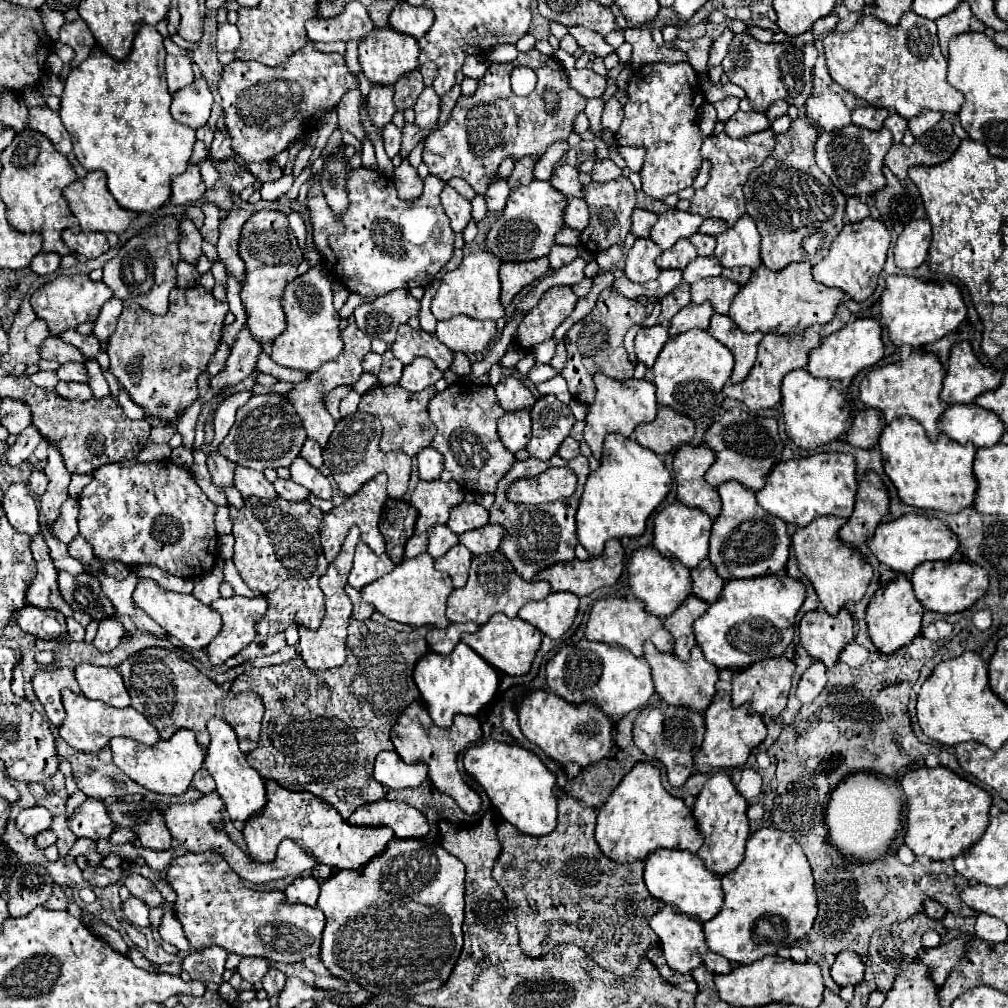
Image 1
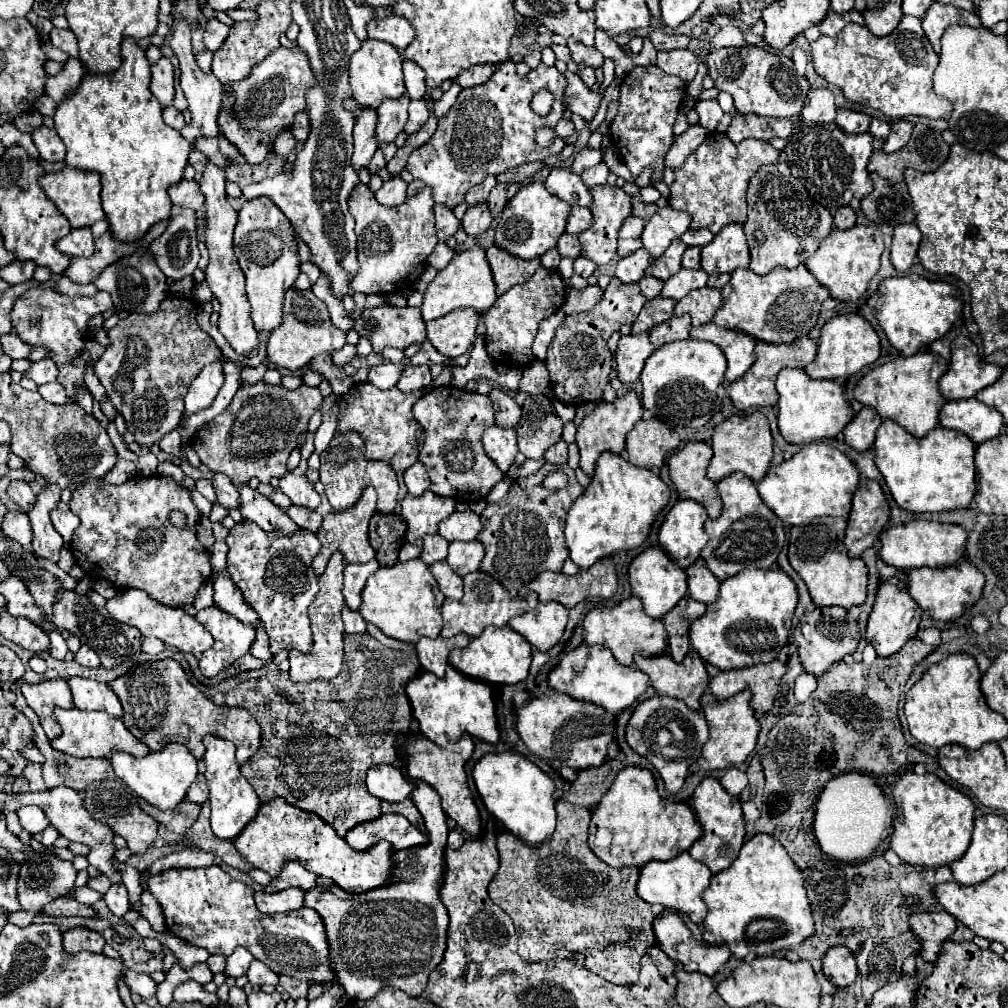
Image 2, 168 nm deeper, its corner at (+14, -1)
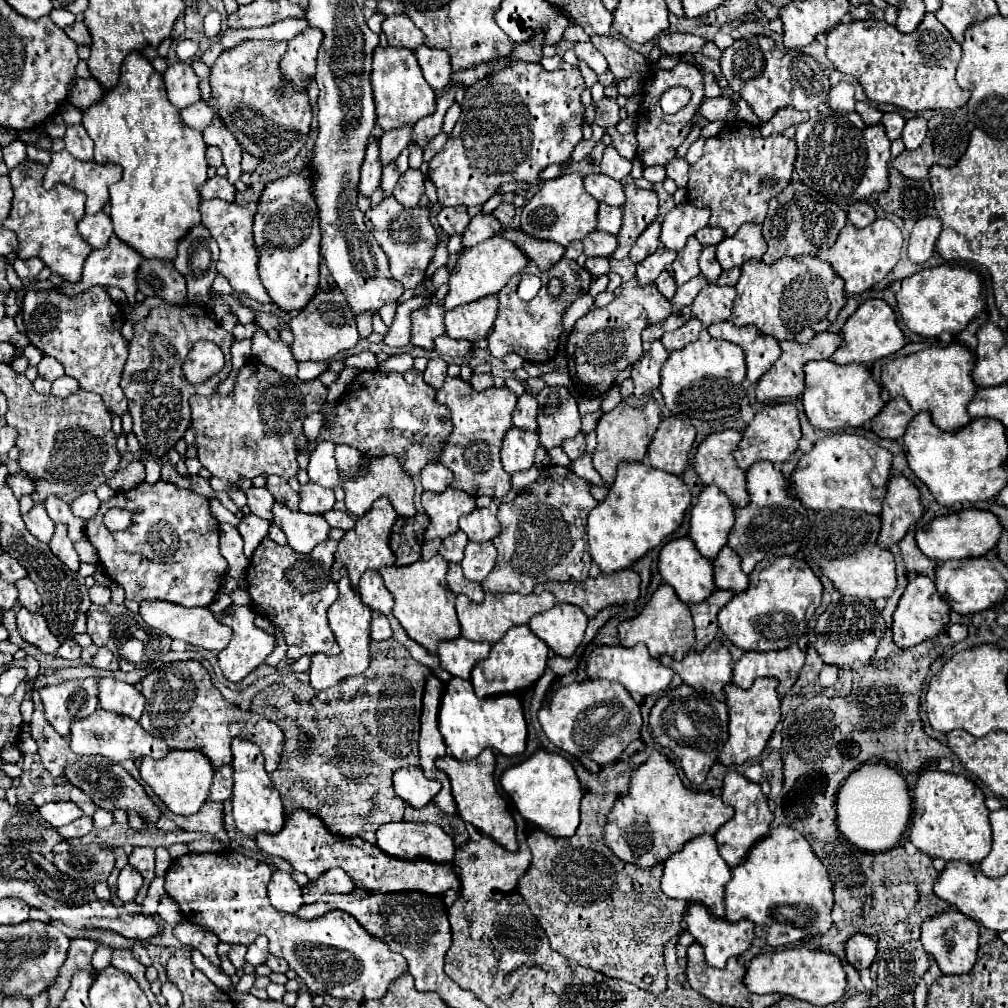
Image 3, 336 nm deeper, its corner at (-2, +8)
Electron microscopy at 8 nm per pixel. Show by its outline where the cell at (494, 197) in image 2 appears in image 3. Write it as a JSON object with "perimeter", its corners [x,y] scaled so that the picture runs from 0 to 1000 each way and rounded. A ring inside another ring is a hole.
{"perimeter":[[[498,200],[492,208],[490,208],[490,214],[502,224],[502,222],[506,222],[508,220],[508,216],[510,216],[510,202],[504,202],[504,200]]]}

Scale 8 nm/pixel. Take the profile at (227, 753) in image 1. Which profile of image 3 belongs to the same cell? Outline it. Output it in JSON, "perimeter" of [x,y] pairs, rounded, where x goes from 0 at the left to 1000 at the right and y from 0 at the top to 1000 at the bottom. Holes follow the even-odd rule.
{"perimeter":[[[232,732],[230,734],[230,762],[232,762],[232,782],[230,782],[230,800],[232,800],[232,815],[234,821],[252,831],[256,825],[278,825],[282,819],[282,800],[278,794],[278,786],[270,780],[266,766],[262,764],[262,752],[258,742],[246,734]]]}

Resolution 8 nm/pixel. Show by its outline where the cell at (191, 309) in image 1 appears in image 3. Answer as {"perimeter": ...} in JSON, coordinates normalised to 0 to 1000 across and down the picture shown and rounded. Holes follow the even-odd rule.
{"perimeter":[[[159,302],[149,308],[149,313],[133,321],[133,333],[127,339],[127,357],[121,371],[121,387],[125,391],[127,407],[133,417],[133,429],[141,440],[141,444],[151,452],[159,454],[165,450],[185,429],[188,423],[188,393],[200,391],[208,393],[212,391],[214,381],[226,373],[228,369],[228,343],[232,339],[232,333],[218,325],[214,317],[210,317],[204,310],[204,304],[200,302]],[[196,337],[208,337],[216,341],[216,345],[222,349],[224,361],[220,369],[206,375],[204,379],[192,383],[183,375],[181,361],[190,347],[192,339]]]}

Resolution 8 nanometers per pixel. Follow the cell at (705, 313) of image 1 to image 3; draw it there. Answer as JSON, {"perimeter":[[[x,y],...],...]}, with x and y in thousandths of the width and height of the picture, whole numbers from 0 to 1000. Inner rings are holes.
{"perimeter":[[[685,315],[685,317],[683,317],[679,323],[675,323],[673,327],[659,331],[659,333],[657,333],[657,341],[661,343],[661,347],[673,347],[673,345],[679,345],[681,341],[692,337],[694,327],[696,327],[694,317]]]}

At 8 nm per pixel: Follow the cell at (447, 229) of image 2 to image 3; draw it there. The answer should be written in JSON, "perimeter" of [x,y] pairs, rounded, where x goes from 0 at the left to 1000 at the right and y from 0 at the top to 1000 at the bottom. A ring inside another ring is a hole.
{"perimeter":[[[452,204],[452,206],[438,206],[437,212],[435,212],[435,222],[437,226],[444,232],[444,234],[450,234],[450,232],[458,232],[462,228],[466,220],[466,214],[462,210],[460,204]]]}

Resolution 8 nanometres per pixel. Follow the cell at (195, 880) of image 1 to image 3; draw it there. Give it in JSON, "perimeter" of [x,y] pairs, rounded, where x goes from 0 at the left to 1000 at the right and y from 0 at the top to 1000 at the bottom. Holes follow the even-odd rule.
{"perimeter":[[[230,843],[183,847],[175,851],[165,865],[165,887],[179,897],[187,915],[212,925],[218,935],[246,938],[254,929],[266,929],[268,946],[282,950],[312,986],[325,984],[333,990],[349,990],[355,994],[379,990],[387,974],[405,962],[397,946],[387,944],[381,935],[361,925],[359,919],[339,903],[327,903],[312,913],[278,907],[268,899],[264,889],[268,869],[270,863],[266,857]]]}

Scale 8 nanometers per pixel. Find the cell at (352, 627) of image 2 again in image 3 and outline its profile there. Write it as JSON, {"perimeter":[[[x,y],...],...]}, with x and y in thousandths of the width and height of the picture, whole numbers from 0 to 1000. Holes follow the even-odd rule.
{"perimeter":[[[369,607],[369,627],[367,629],[371,635],[383,635],[385,631],[389,631],[383,611],[379,611],[377,607]]]}

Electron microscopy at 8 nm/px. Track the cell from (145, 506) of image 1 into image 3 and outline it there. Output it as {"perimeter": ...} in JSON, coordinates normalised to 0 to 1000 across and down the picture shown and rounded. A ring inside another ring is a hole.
{"perimeter":[[[157,476],[153,480],[141,478],[135,484],[127,488],[115,488],[107,498],[101,498],[95,514],[87,516],[85,534],[93,540],[99,560],[103,562],[107,573],[123,583],[125,593],[135,595],[135,597],[167,595],[167,597],[181,599],[187,603],[206,601],[216,589],[216,583],[226,563],[226,560],[222,558],[222,552],[218,550],[218,542],[216,542],[218,524],[216,524],[216,516],[208,508],[208,496],[190,486],[177,484],[175,480],[163,478],[163,476]],[[113,502],[131,508],[131,520],[123,528],[111,528],[101,520],[103,508]]]}

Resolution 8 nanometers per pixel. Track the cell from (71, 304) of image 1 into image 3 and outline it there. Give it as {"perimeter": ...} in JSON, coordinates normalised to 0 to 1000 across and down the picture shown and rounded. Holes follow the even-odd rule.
{"perimeter":[[[91,284],[77,294],[65,294],[60,288],[28,288],[22,298],[22,313],[26,333],[46,353],[52,353],[63,361],[67,373],[75,375],[81,387],[95,389],[103,401],[121,413],[127,405],[127,397],[119,385],[123,359],[127,353],[125,337],[119,331],[123,315],[117,315],[117,302],[103,290],[101,284]]]}

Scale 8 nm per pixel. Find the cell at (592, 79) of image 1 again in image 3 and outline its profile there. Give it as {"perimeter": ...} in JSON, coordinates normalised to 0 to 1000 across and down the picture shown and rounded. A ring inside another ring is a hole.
{"perimeter":[[[599,95],[593,103],[591,103],[591,119],[589,119],[593,125],[597,127],[603,127],[603,125],[611,125],[615,121],[613,117],[613,103],[611,103],[611,97],[603,97]]]}

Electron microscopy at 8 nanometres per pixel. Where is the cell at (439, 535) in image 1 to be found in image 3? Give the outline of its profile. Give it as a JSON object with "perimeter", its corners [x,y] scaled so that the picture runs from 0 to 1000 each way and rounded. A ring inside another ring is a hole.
{"perimeter":[[[454,526],[454,528],[450,528],[450,530],[446,530],[446,532],[442,532],[442,534],[438,536],[438,542],[437,542],[435,550],[437,550],[442,558],[456,558],[458,552],[460,552],[460,542],[462,542],[462,538],[464,538],[464,532],[462,532],[458,526]]]}

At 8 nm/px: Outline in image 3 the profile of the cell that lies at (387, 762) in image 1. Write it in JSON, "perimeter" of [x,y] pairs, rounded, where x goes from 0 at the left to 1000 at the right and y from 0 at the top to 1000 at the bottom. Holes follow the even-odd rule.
{"perimeter":[[[413,760],[395,762],[389,770],[389,776],[391,776],[391,786],[409,802],[419,802],[437,784],[437,776],[425,774]]]}

